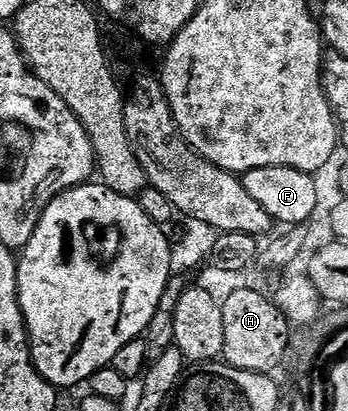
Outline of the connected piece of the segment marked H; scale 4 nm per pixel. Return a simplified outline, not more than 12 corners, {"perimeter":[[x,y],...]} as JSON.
{"perimeter":[[241,287],[221,302],[225,364],[273,374],[292,322]]}

